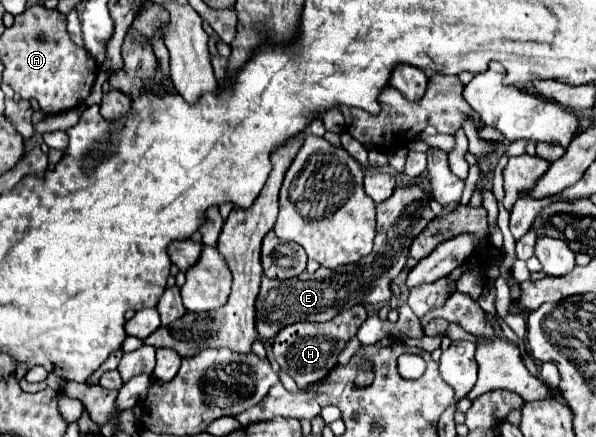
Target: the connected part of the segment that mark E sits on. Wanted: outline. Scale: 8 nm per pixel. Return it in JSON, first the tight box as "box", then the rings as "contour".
{"box":[256,183,434,339],"contour":[[[402,183],[394,189],[394,193],[386,201],[376,205],[378,233],[370,257],[364,257],[358,263],[338,269],[320,267],[312,275],[302,273],[300,277],[292,277],[286,281],[274,281],[264,277],[256,301],[256,329],[260,339],[272,339],[282,327],[298,321],[328,321],[340,311],[346,311],[358,303],[366,305],[366,303],[390,301],[388,285],[404,269],[412,239],[428,225],[428,221],[434,219],[430,209],[432,197],[422,193],[424,189],[420,185]]]}

